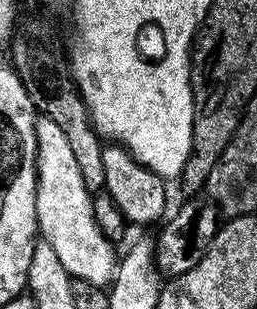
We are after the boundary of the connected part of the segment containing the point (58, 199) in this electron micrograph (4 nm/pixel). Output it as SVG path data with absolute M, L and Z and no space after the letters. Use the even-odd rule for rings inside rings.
M39 119L38 130L38 230L41 239L64 262L64 270L78 282L99 290L113 285L116 277L114 248L106 241L94 217L92 193L84 186L80 166L60 126L51 120Z

